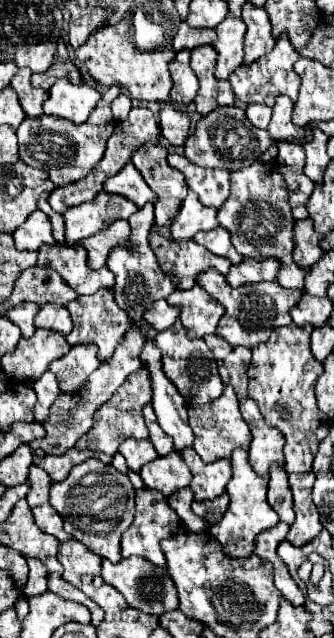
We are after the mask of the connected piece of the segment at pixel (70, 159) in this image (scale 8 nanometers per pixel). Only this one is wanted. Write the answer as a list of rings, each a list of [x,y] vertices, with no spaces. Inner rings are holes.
[[[111,85],[99,105],[93,109],[91,117],[83,123],[83,125],[71,125],[69,121],[61,121],[61,119],[55,119],[55,117],[49,117],[49,115],[41,115],[41,117],[25,117],[25,121],[17,127],[17,139],[19,139],[19,157],[23,163],[31,165],[31,167],[37,167],[37,169],[43,169],[47,171],[47,175],[51,177],[51,181],[61,187],[61,185],[69,185],[69,183],[75,183],[79,179],[83,179],[103,157],[103,151],[105,151],[105,143],[107,143],[107,137],[114,132],[115,119],[111,115],[111,101],[115,99],[115,91],[121,91],[121,87],[115,87]],[[55,131],[61,131],[67,141],[73,141],[73,145],[67,145],[67,147],[59,147],[51,141],[43,141],[41,135],[43,133],[55,133]]]

